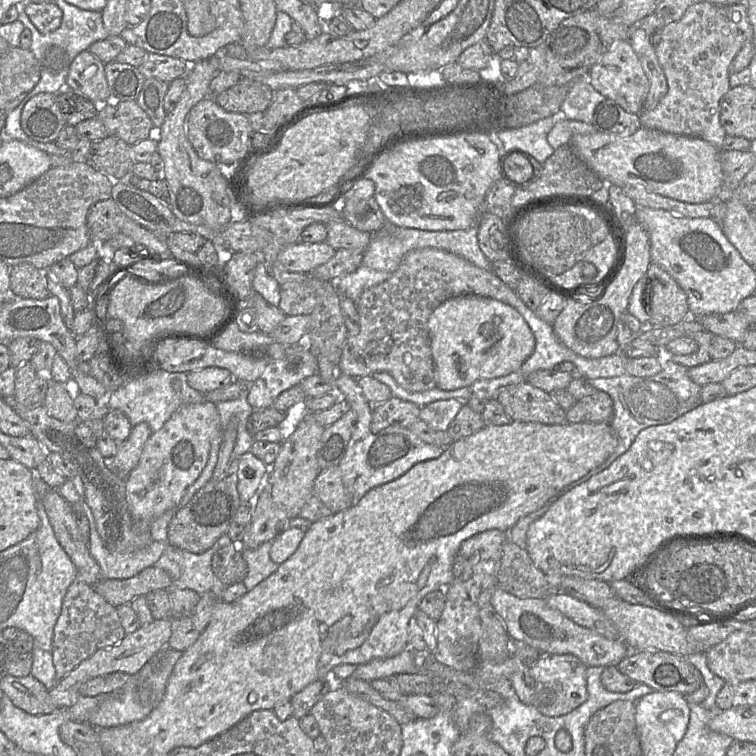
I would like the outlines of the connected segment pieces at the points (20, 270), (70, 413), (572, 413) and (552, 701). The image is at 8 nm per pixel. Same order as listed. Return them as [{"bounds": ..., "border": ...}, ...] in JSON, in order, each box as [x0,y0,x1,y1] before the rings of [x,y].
[{"bounds":[10,263,50,299],"border":[[[20,263],[10,266],[10,290],[22,298],[45,299],[50,295],[47,285],[47,270]]]},{"bounds":[44,378,79,422],"border":[[[72,378],[66,383],[48,379],[48,389],[44,401],[48,414],[64,422],[77,420],[77,412],[73,405],[76,392],[79,390]]]},{"bounds":[566,390,613,423],"border":[[[597,390],[592,395],[577,400],[566,411],[566,419],[568,423],[610,423],[613,414],[612,399],[607,393]]]},{"bounds":[530,654,588,716],"border":[[[541,654],[530,667],[535,680],[532,705],[547,716],[562,716],[579,707],[588,698],[587,668],[571,654]]]}]

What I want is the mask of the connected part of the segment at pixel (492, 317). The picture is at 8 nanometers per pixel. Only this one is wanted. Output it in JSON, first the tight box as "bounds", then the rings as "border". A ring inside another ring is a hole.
{"bounds":[428,294,535,390],"border":[[[465,294],[441,303],[428,319],[428,333],[434,362],[436,387],[456,390],[478,379],[492,379],[513,373],[535,348],[535,338],[523,316],[499,300]]]}

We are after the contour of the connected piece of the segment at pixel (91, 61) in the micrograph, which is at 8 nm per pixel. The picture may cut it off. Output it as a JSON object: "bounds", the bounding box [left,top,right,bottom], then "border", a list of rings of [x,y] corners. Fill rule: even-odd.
{"bounds":[66,50,112,105],"border":[[[89,50],[80,52],[70,65],[66,78],[66,89],[98,105],[112,100],[104,66],[105,63]]]}

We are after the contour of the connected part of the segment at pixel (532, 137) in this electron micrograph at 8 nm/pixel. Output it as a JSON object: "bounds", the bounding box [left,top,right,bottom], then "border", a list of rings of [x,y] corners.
{"bounds":[489,116,558,164],"border":[[[550,116],[518,128],[496,128],[489,138],[497,145],[500,157],[512,151],[521,151],[543,164],[555,151],[548,143],[547,136],[558,117]]]}

